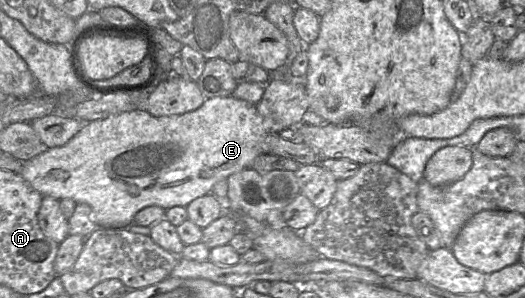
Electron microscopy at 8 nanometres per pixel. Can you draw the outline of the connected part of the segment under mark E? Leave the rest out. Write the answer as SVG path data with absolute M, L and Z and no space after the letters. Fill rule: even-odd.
M233 96L205 99L201 107L181 115L156 117L146 110L135 109L133 111L111 115L105 119L84 122L81 130L65 145L48 148L41 154L23 162L19 174L42 196L51 196L58 200L69 198L74 200L77 204L88 204L91 207L90 219L96 223L97 228L124 228L126 226L129 227L133 223L135 214L145 207L159 206L165 210L176 206L186 207L196 198L211 193L213 186L217 182L227 179L234 173L251 168L256 157L263 154L263 142L268 134L264 127L263 118L258 113L256 105Z

